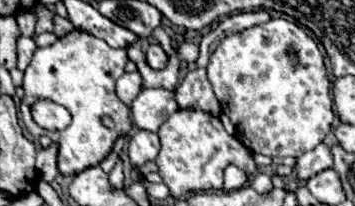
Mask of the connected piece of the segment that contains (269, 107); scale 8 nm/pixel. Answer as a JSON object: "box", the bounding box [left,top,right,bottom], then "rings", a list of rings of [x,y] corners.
{"box":[207,18,333,158],"rings":[[[271,18],[265,24],[251,26],[239,34],[223,38],[217,50],[209,58],[207,66],[209,82],[213,84],[215,96],[221,110],[231,118],[233,126],[245,134],[253,152],[275,158],[293,156],[313,150],[323,142],[333,122],[333,98],[329,94],[329,78],[315,40],[295,22],[285,18]]]}

